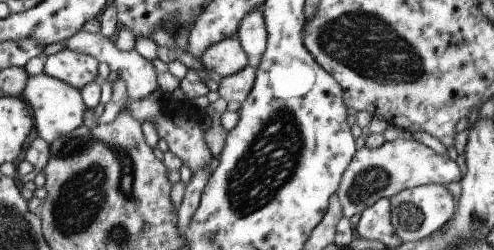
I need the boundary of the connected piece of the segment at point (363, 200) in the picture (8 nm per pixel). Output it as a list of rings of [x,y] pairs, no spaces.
[[[397,139],[387,141],[382,147],[371,148],[365,145],[359,149],[344,172],[337,194],[342,200],[343,214],[354,217],[356,213],[363,214],[380,199],[391,198],[401,191],[426,184],[444,184],[450,188],[451,183],[460,182],[462,179],[462,171],[456,161],[441,157],[420,141]]]

